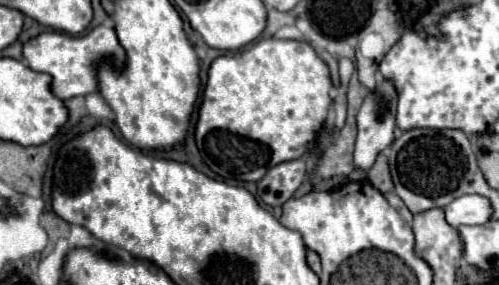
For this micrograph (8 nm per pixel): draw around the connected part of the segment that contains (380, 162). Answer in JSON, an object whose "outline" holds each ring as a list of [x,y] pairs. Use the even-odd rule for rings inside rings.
{"outline":[[[384,153],[378,155],[372,171],[368,171],[368,181],[382,193],[392,191],[392,179],[390,179],[390,171],[388,171],[388,159]]]}

